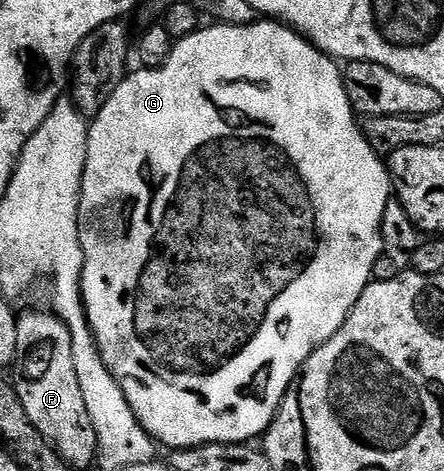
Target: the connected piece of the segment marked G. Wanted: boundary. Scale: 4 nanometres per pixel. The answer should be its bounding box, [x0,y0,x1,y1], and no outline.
[78,21,392,449]

